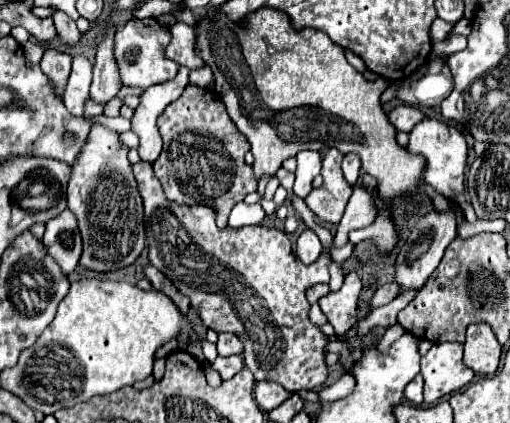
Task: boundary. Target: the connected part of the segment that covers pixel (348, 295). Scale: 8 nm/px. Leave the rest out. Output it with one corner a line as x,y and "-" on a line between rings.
347,273
345,283
337,293
329,293
319,299
323,313
329,317
329,323
335,327
337,335
345,335
357,323
357,301
361,295
363,283
357,273

